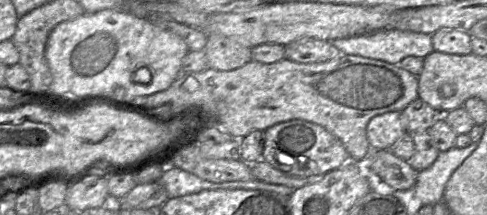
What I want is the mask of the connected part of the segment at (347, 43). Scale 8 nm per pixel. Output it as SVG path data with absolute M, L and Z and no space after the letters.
M382 29L330 42L341 54L359 55L390 64L398 64L408 56L425 58L434 50L432 35L398 29Z

